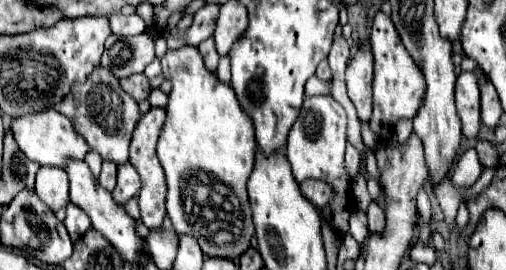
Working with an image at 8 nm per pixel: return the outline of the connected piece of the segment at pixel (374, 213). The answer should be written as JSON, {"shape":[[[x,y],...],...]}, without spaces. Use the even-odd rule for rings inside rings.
{"shape":[[[371,202],[369,204],[369,210],[367,210],[367,218],[369,218],[369,230],[373,234],[383,234],[385,232],[385,212],[381,210],[379,204]]]}

